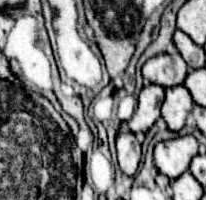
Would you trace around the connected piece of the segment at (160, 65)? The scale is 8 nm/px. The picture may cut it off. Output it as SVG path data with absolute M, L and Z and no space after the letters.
M164 53L144 63L142 75L146 83L154 83L168 89L168 87L176 87L184 83L188 75L188 65L184 65L184 59L180 57L180 53L174 53L174 55Z

